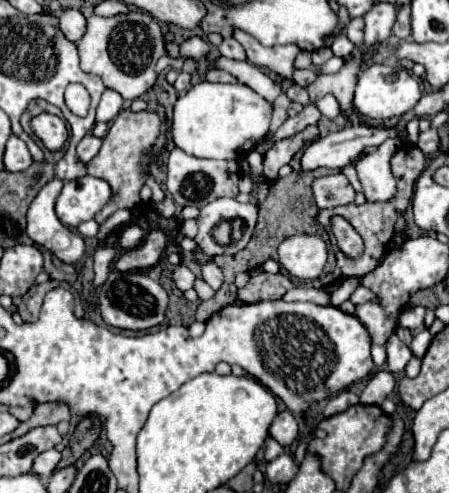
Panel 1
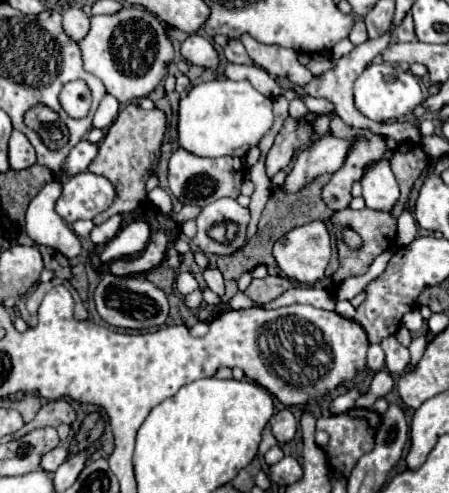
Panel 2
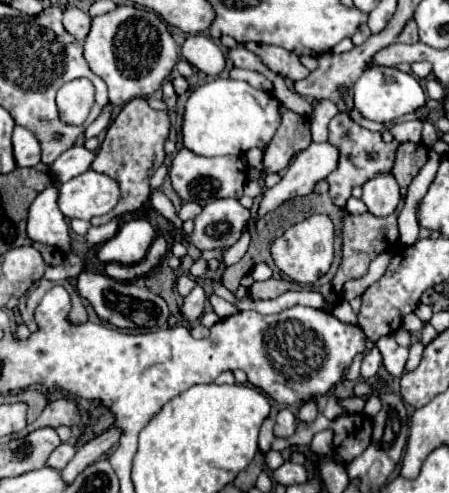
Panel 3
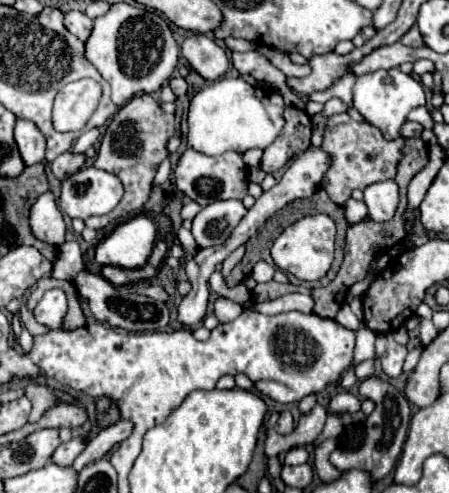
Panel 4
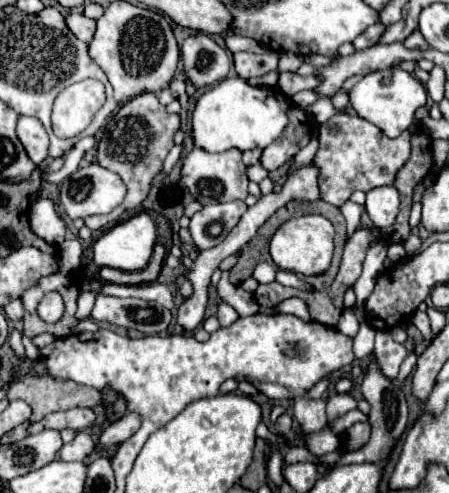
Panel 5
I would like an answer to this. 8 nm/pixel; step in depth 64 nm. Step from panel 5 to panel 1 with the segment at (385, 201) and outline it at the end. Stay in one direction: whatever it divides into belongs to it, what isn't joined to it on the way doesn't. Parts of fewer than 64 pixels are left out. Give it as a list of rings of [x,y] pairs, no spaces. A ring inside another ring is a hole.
[[[390,138],[384,144],[380,144],[374,152],[362,154],[354,160],[366,200],[390,200],[396,194],[396,180],[390,172],[390,158],[400,146],[400,138]]]

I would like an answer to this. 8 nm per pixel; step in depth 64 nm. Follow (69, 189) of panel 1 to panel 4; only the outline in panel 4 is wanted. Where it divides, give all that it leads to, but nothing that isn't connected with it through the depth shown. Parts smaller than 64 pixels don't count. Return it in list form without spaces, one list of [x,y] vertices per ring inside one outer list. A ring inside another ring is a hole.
[[[84,166],[62,180],[60,210],[70,218],[90,218],[108,214],[122,200],[122,184],[114,174]]]

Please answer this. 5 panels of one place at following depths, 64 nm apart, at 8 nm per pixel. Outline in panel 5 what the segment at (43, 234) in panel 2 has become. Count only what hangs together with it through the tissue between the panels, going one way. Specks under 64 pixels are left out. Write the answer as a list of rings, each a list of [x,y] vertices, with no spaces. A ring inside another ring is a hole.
[[[40,196],[32,208],[30,208],[30,228],[34,234],[38,234],[42,240],[46,240],[52,246],[60,246],[64,242],[66,224],[58,216],[54,202],[46,196]]]

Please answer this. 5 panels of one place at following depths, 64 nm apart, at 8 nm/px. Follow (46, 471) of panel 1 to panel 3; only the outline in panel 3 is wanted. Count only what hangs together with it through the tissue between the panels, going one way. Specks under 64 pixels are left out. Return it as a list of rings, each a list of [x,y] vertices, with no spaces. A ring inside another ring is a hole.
[[[60,444],[60,446],[48,456],[46,466],[54,468],[54,470],[60,470],[60,468],[64,468],[64,464],[68,464],[68,460],[72,460],[74,452],[76,452],[76,448],[74,448],[72,444]]]

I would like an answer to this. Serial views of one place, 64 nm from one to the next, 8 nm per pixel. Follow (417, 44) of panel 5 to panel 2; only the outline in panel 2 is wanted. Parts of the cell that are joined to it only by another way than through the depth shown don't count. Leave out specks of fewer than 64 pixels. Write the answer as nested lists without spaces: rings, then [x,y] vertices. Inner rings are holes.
[[[408,12],[404,16],[404,20],[394,28],[394,36],[398,38],[398,42],[412,42],[416,40],[416,34],[414,34],[414,24],[412,24],[412,14]]]

